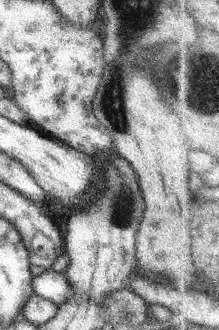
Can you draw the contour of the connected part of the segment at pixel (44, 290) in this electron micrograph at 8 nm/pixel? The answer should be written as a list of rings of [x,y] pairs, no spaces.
[[[46,270],[39,275],[33,276],[34,294],[53,302],[59,306],[75,297],[71,283],[62,272]]]

